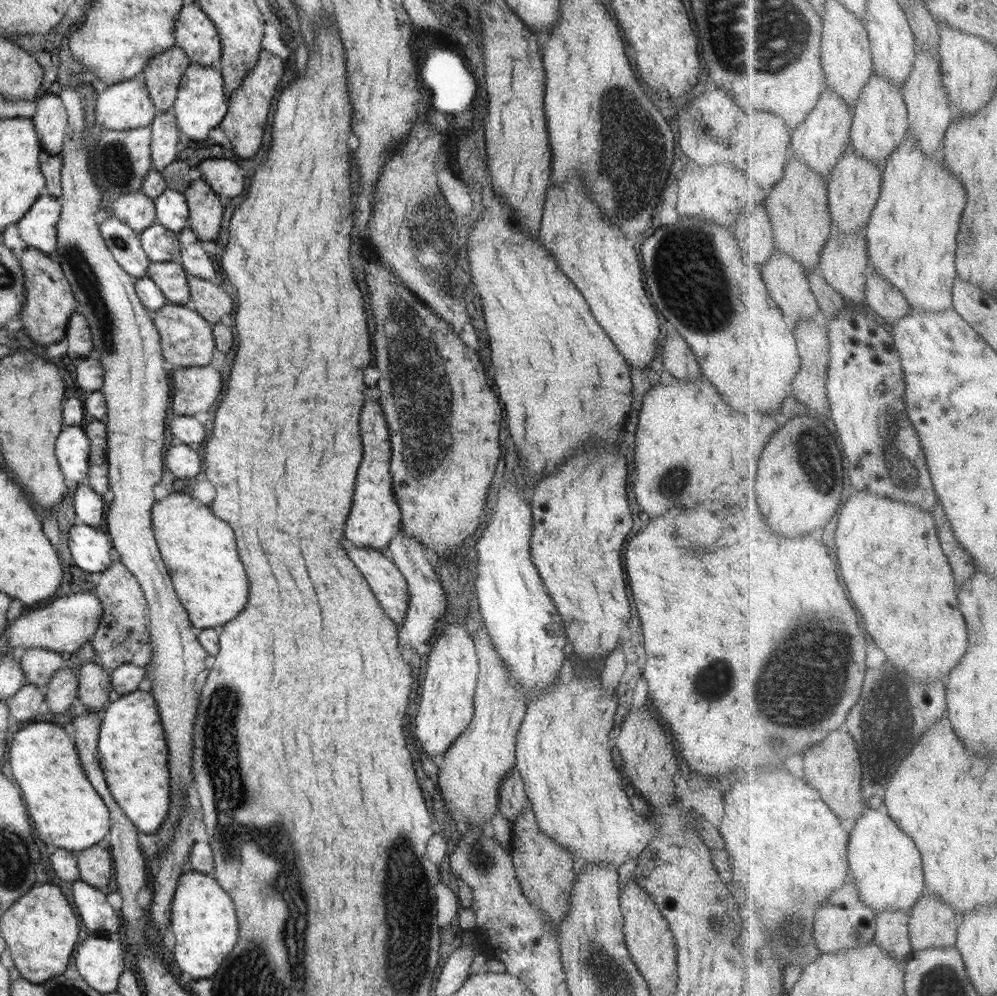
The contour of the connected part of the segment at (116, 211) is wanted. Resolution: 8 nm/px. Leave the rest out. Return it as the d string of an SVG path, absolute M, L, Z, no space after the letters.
M141 190L115 197L112 203L113 216L140 233L155 223L155 204Z

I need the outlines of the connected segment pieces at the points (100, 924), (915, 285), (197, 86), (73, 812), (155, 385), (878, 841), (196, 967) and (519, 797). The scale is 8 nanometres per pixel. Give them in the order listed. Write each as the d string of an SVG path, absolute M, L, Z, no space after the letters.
M82 880L74 881L72 900L78 908L80 920L92 934L118 933L121 916L106 900L106 889L98 889Z
M911 132L883 169L884 188L866 230L872 268L900 288L916 308L956 309L953 293L959 276L958 238L970 202L962 177L946 167L945 156L937 160L928 155Z
M191 63L182 74L180 89L176 92L176 100L172 108L176 124L188 138L192 140L206 140L210 130L218 128L224 115L228 112L228 94L224 89L222 72L212 66L202 66Z
M36 722L36 724L22 728L13 736L12 744L8 748L8 764L14 772L16 784L22 788L22 796L24 796L30 820L32 820L38 836L46 844L52 844L56 848L62 848L62 850L75 854L90 846L98 845L98 842L110 832L110 814L108 814L106 804L98 796L98 792L88 782L88 778L80 766L76 748L70 742L69 734L64 730L63 724Z
M84 124L84 132L80 140L76 140L72 134L66 134L66 140L62 147L61 158L61 186L62 194L58 198L61 204L60 220L57 222L57 254L60 256L56 263L61 267L63 275L67 279L72 290L72 295L79 305L81 312L88 320L90 333L92 334L93 350L100 352L99 361L103 368L104 380L99 390L103 394L107 405L106 428L107 449L106 461L108 461L109 489L114 492L114 498L106 516L108 534L112 537L112 547L120 554L120 561L136 577L138 584L144 591L150 609L148 628L150 633L150 645L152 646L150 661L145 667L146 678L152 684L151 693L155 698L157 709L162 718L162 726L166 732L166 742L170 750L170 776L172 776L172 788L176 802L182 802L182 796L186 792L186 786L190 784L190 754L192 754L192 735L194 735L194 723L198 713L200 696L196 697L196 677L206 669L206 658L210 658L204 647L197 639L197 634L192 632L194 625L178 596L174 592L172 580L168 569L162 560L157 546L157 540L151 526L151 510L157 502L154 499L152 488L159 484L164 474L164 462L162 461L162 448L164 448L164 432L166 424L166 410L171 397L171 382L168 373L164 369L164 356L162 356L161 337L150 318L149 310L138 299L135 292L135 278L130 277L113 258L98 225L96 212L100 207L102 195L100 188L92 176L88 164L88 149L90 143L89 128Z
M869 807L857 820L850 838L850 864L850 878L858 883L864 903L878 913L888 909L910 912L928 893L924 857L918 843L884 807L878 810Z
M205 841L195 842L190 850L188 863L192 869L178 879L171 904L169 927L176 938L173 953L176 966L197 980L216 974L224 958L238 942L239 922L232 897L215 878L208 876L214 868L210 844Z
M516 768L502 779L498 796L500 796L498 811L511 824L514 824L516 817L524 811L524 808L530 808L531 805L526 796L522 776Z

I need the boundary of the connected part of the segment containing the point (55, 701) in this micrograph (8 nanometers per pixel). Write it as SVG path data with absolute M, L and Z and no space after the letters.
M71 666L58 669L41 691L51 712L66 715L78 696L77 672Z

